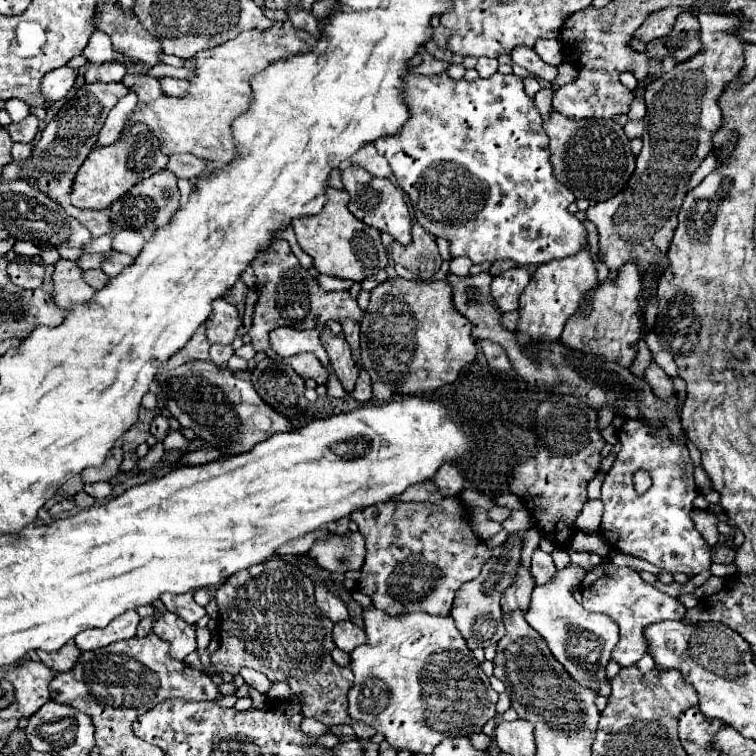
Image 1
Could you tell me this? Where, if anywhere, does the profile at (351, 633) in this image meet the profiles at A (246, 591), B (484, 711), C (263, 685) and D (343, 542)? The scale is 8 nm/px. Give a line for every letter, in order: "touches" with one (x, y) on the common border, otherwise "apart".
A: touches (332, 637)
B: touches (364, 641)
C: apart
D: apart

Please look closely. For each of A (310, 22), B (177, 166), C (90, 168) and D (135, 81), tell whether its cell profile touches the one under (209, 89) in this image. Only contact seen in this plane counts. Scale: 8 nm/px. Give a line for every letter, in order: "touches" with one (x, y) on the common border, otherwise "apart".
A: touches (302, 29)
B: touches (190, 154)
C: touches (152, 132)
D: touches (151, 100)

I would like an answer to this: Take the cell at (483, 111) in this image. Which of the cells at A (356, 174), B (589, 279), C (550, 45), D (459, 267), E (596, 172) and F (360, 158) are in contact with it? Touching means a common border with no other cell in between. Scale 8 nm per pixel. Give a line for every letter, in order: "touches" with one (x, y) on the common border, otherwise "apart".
A: touches (398, 185)
B: touches (561, 258)
C: apart
D: touches (465, 257)
E: touches (551, 164)
F: touches (385, 159)

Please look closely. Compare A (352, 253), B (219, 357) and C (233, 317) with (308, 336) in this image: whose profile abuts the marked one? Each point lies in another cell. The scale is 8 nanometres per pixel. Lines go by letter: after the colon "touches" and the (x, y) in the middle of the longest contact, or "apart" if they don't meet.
A: apart
B: apart
C: apart

